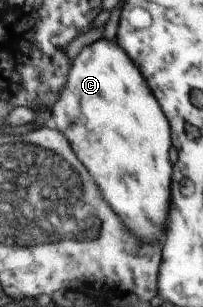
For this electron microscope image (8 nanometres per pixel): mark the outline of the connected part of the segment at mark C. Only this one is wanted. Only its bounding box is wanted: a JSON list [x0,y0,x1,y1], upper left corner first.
[52,39,173,243]

